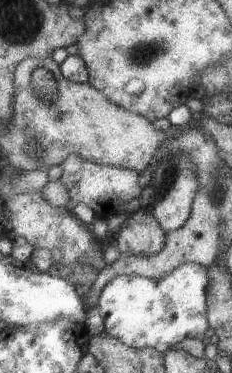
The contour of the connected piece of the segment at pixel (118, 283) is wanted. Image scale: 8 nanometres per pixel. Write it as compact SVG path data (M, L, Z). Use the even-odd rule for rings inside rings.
M181 263L163 277L143 277L137 275L119 275L101 289L95 304L96 315L103 321L102 335L115 337L127 347L154 348L165 352L168 348L185 338L201 340L208 328L206 307L209 305L210 272L195 263Z

